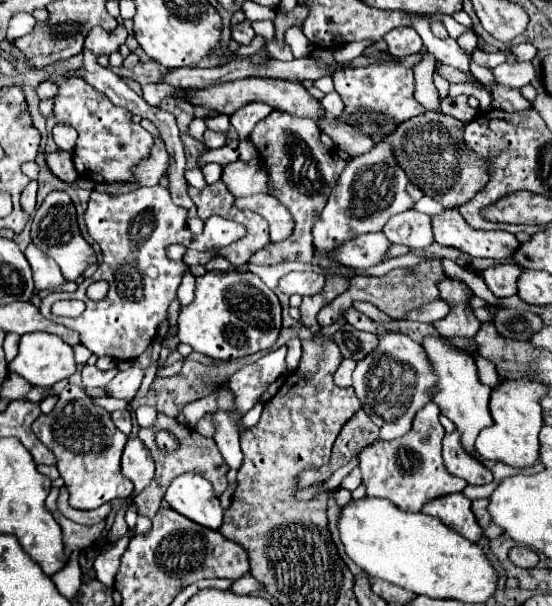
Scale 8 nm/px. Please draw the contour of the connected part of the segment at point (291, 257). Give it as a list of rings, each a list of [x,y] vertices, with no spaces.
[[[272,111],[266,119],[262,119],[250,139],[260,151],[260,157],[264,159],[270,177],[272,177],[272,189],[278,201],[288,207],[292,213],[296,227],[290,239],[282,243],[270,243],[266,249],[258,251],[250,261],[260,265],[276,265],[284,261],[312,261],[314,259],[314,245],[312,245],[312,225],[316,217],[320,217],[332,187],[336,185],[340,173],[346,167],[346,161],[342,161],[336,153],[336,149],[328,149],[320,141],[320,129],[316,121],[308,117],[292,117],[282,111]]]

